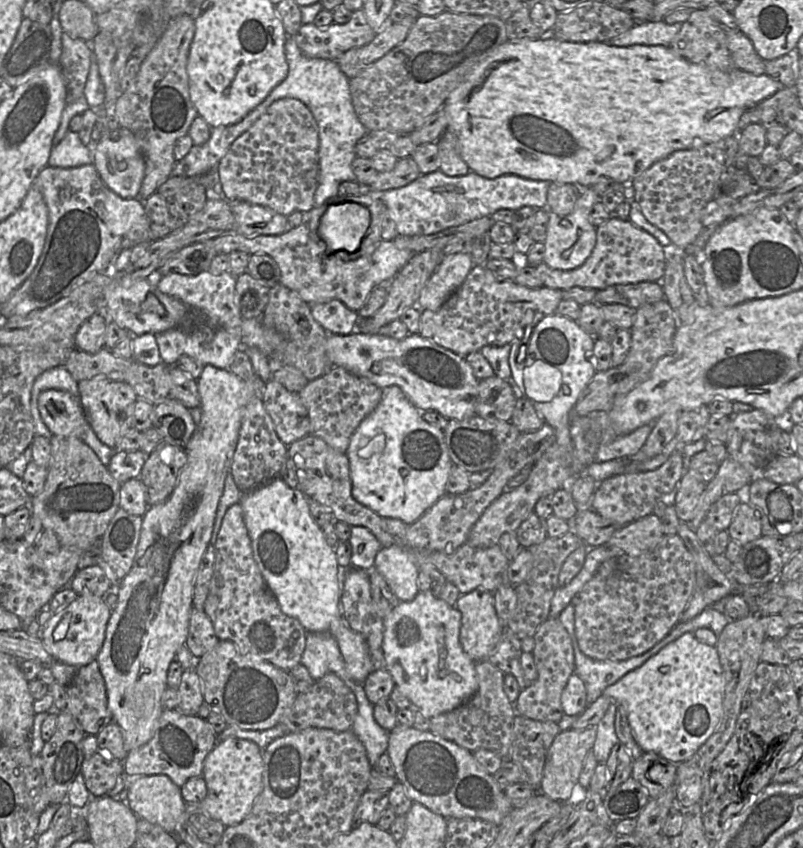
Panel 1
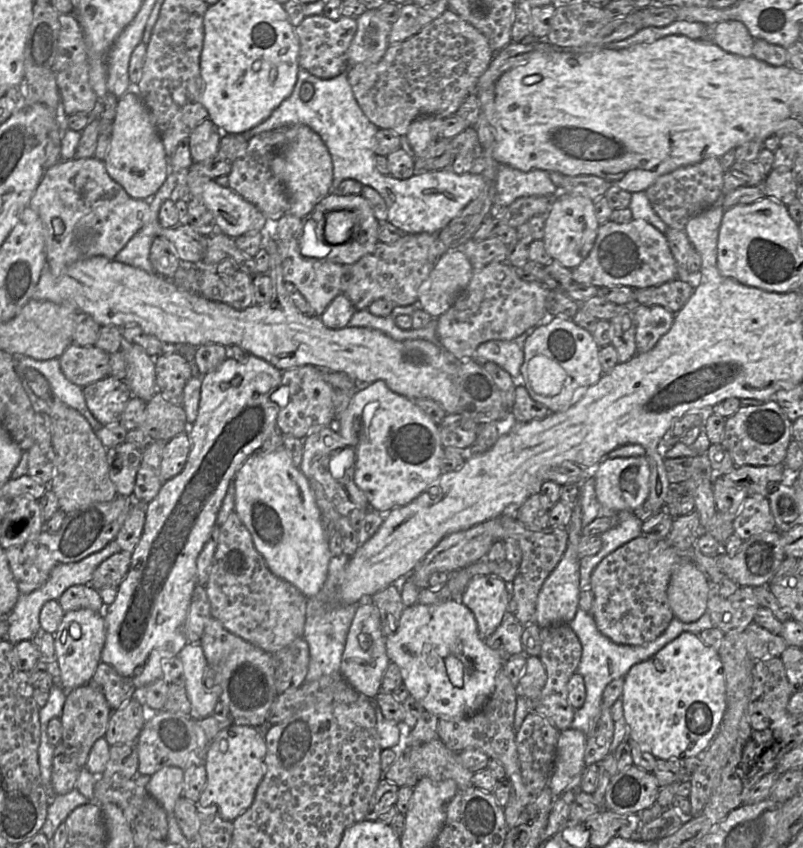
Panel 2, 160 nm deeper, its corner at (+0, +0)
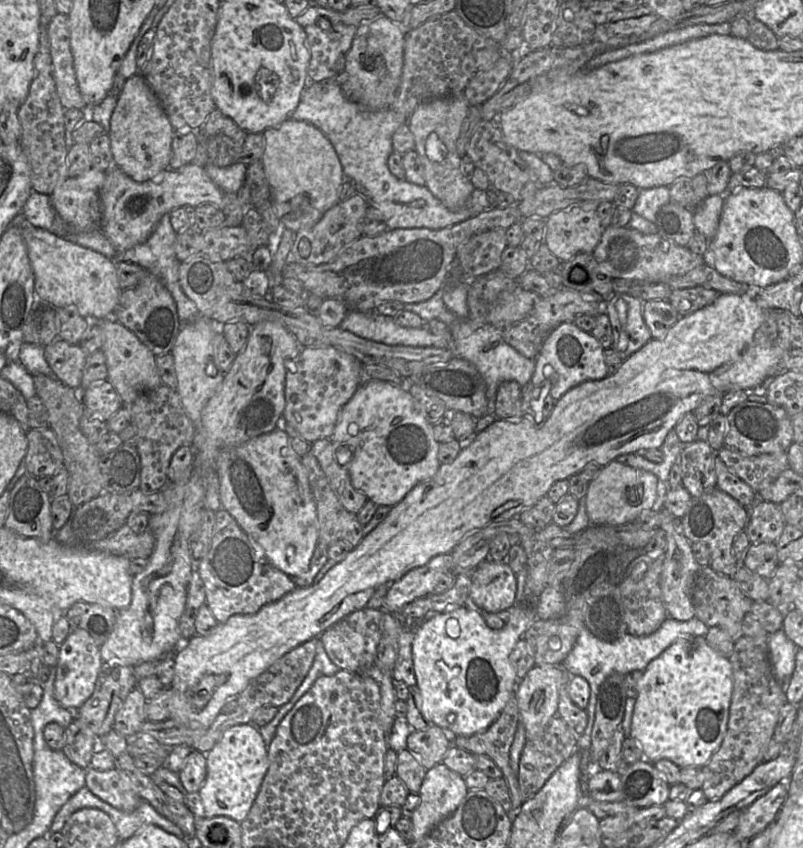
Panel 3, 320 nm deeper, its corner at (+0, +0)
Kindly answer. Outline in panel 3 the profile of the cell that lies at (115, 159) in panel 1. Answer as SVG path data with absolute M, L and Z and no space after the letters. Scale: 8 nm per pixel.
M141 74L126 80L110 119L108 136L114 165L136 182L152 180L169 168L174 129L157 96Z

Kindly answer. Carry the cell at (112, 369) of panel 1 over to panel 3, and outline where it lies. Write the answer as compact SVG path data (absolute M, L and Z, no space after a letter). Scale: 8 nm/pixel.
M57 338L44 347L44 354L58 380L73 389L80 389L88 354L79 344Z

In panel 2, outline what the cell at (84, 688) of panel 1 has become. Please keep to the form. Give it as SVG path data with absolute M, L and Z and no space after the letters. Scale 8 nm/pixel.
M104 662L98 664L88 684L95 684L103 691L113 711L126 704L131 698L139 696L139 691L131 679L121 676L111 665Z

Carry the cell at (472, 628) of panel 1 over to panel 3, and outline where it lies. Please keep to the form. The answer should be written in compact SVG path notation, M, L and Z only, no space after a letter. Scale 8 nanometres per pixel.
M489 558L472 571L470 601L481 611L498 613L516 604L517 577L506 561L496 562Z

